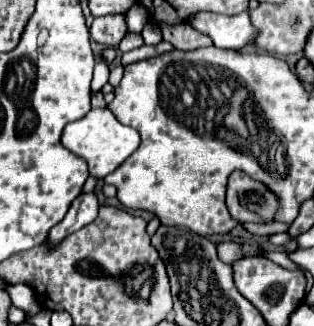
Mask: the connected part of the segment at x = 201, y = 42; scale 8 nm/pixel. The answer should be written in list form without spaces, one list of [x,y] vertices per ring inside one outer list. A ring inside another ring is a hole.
[[[181,22],[181,24],[159,24],[161,32],[163,32],[163,40],[171,42],[175,48],[181,48],[181,50],[195,50],[195,48],[201,48],[201,46],[211,46],[211,38],[193,30],[187,22]]]

